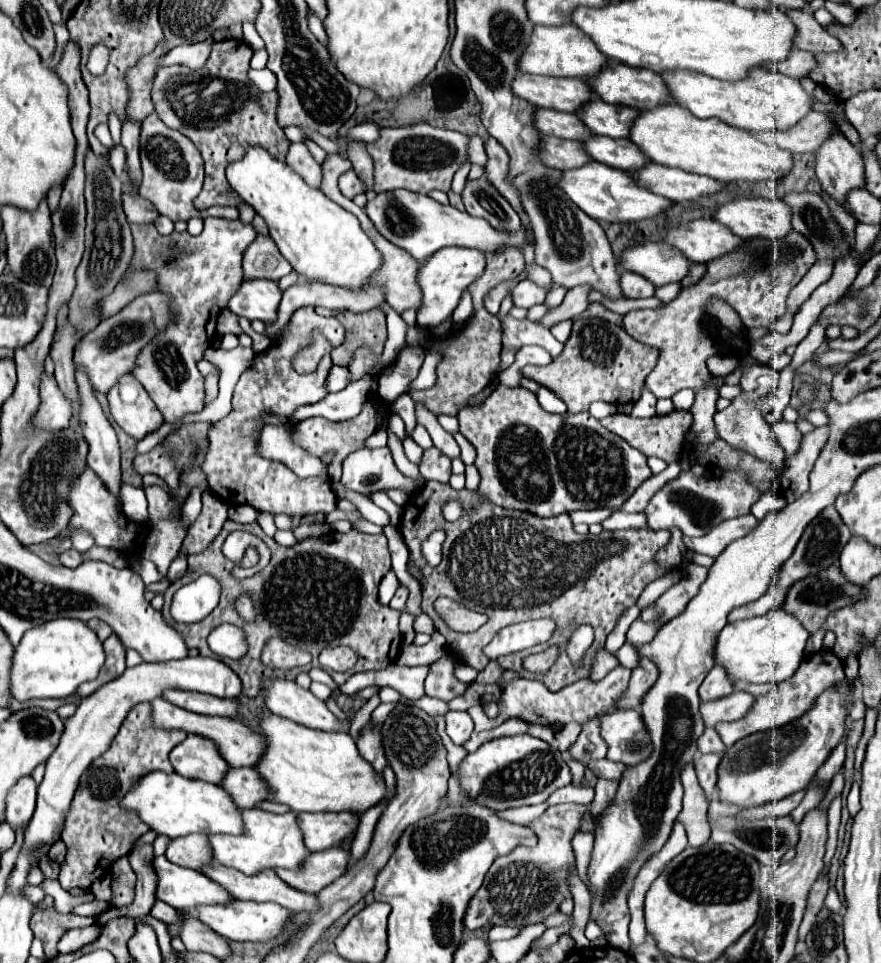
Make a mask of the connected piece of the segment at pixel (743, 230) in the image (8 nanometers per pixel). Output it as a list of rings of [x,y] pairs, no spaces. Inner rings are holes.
[[[735,198],[721,204],[713,212],[713,220],[721,222],[741,238],[767,236],[775,240],[791,230],[789,210],[781,200]]]

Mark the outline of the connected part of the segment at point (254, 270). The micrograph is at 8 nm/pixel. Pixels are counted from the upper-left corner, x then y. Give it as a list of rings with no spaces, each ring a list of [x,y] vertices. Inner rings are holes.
[[[259,234],[243,252],[243,278],[265,278],[265,280],[279,280],[289,274],[293,268],[281,256],[275,242],[269,236]]]

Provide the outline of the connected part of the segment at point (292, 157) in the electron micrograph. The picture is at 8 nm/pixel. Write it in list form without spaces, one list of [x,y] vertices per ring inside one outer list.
[[[291,144],[289,152],[287,152],[287,162],[291,164],[293,170],[297,170],[303,180],[313,186],[319,188],[321,184],[321,164],[311,156],[311,152],[307,150],[305,144]]]

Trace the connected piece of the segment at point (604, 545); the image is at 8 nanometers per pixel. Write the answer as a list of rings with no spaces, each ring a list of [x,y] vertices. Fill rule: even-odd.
[[[427,482],[403,506],[405,512],[401,516],[399,532],[409,548],[409,564],[417,566],[419,574],[423,576],[423,612],[437,624],[439,614],[433,610],[433,600],[443,596],[489,616],[491,624],[487,624],[487,634],[473,634],[473,644],[461,644],[461,638],[469,640],[469,636],[461,634],[459,642],[447,642],[451,654],[465,658],[465,662],[477,670],[483,670],[489,662],[483,648],[501,628],[523,620],[551,618],[557,624],[553,636],[545,644],[531,648],[531,652],[543,652],[553,644],[558,645],[559,656],[555,666],[547,674],[529,674],[523,668],[513,670],[517,670],[523,678],[543,682],[553,692],[575,680],[587,678],[597,650],[603,648],[605,638],[613,630],[621,612],[637,602],[639,594],[649,582],[665,574],[665,570],[659,568],[653,558],[657,550],[669,542],[671,532],[629,528],[615,532],[603,530],[599,536],[581,536],[573,530],[569,514],[539,518],[535,514],[507,508],[503,508],[503,514],[499,514],[497,506],[489,500],[485,500],[479,508],[473,508],[477,498],[479,492],[471,492],[467,488],[453,490],[449,484]],[[449,498],[461,500],[471,508],[471,514],[465,514],[461,520],[457,520],[457,524],[447,522],[441,516],[441,506]],[[439,528],[445,530],[447,540],[443,542],[441,564],[431,568],[425,564],[425,560],[421,560],[419,548],[421,540]],[[449,580],[453,584],[449,584]],[[453,586],[457,588],[457,595]],[[581,624],[593,626],[594,642],[581,666],[575,666],[567,656],[566,646],[574,628]]]

